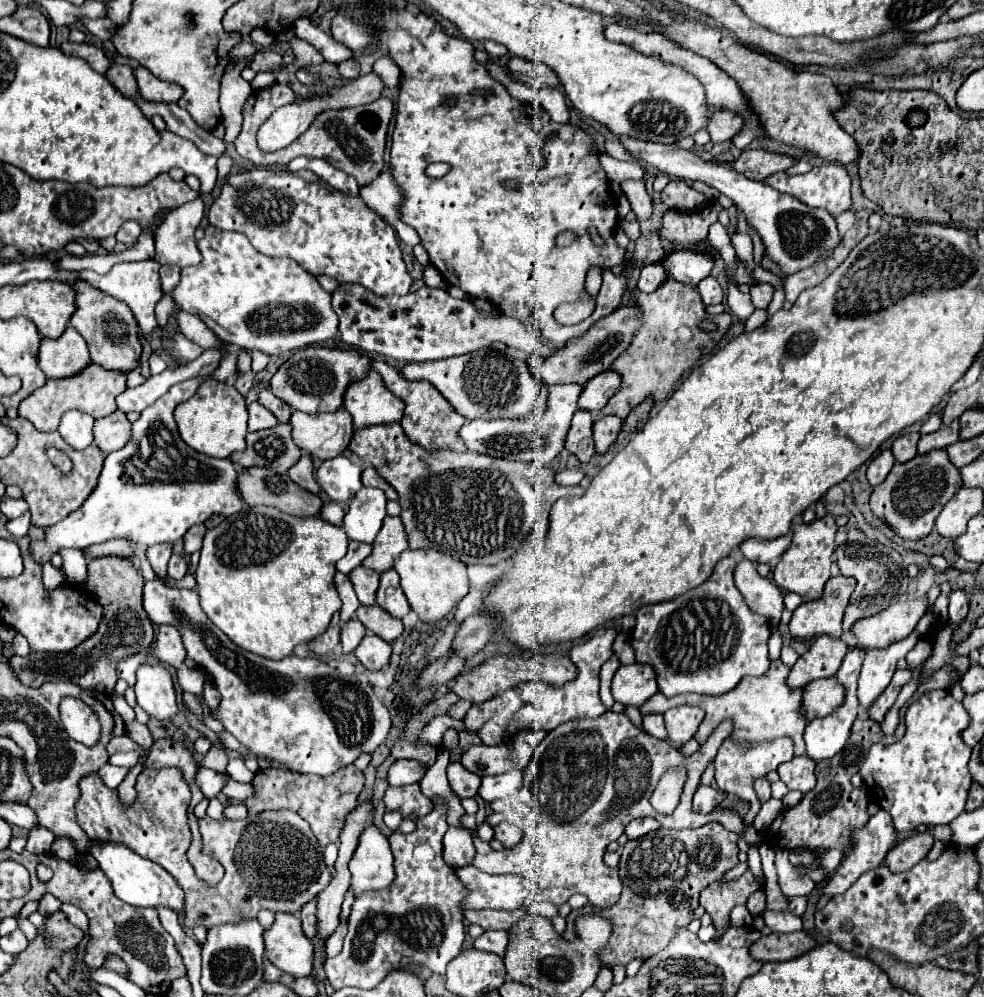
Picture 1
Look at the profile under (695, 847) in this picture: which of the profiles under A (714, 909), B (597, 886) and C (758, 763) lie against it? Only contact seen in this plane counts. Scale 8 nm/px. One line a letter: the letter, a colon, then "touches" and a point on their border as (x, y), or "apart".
A: touches (704, 888)
B: touches (701, 826)
C: apart

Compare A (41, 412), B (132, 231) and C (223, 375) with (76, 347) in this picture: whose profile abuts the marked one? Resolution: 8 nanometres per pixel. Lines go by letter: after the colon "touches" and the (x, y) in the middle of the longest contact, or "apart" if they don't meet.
A: touches (72, 375)
B: apart
C: apart

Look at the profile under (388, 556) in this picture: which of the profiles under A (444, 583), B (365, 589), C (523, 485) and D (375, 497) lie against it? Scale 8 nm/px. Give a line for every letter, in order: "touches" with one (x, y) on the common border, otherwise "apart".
A: touches (398, 556)
B: touches (371, 569)
C: touches (404, 530)
D: touches (380, 528)

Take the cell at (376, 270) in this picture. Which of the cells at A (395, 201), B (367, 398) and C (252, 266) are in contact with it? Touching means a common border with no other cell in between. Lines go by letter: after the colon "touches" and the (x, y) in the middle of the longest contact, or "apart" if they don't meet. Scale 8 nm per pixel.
A: touches (380, 217)
B: apart
C: touches (263, 252)

